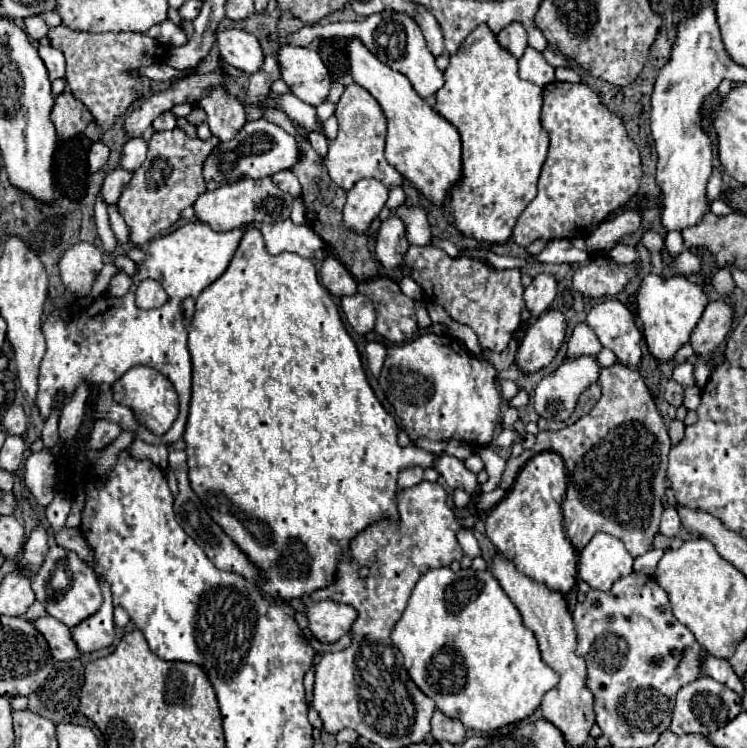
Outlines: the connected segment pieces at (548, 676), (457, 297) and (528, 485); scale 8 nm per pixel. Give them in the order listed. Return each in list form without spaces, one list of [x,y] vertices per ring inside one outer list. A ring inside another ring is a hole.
[[[442,567],[442,569],[430,569],[426,571],[420,581],[416,583],[410,599],[408,599],[408,605],[406,605],[406,611],[402,615],[402,619],[396,623],[394,631],[392,631],[392,643],[398,647],[398,651],[402,653],[404,657],[404,667],[410,675],[410,679],[416,683],[416,687],[428,695],[430,699],[434,699],[434,703],[438,705],[438,709],[442,713],[446,713],[448,717],[458,717],[468,729],[476,729],[476,731],[494,731],[498,727],[504,727],[504,725],[510,725],[510,723],[516,723],[516,721],[522,721],[526,717],[530,717],[538,707],[540,707],[540,701],[542,701],[542,695],[552,689],[560,677],[558,673],[554,673],[540,657],[540,649],[538,649],[538,641],[534,637],[534,633],[522,625],[522,617],[518,613],[518,609],[514,609],[512,601],[506,597],[506,593],[502,591],[498,579],[490,573],[490,571],[474,571],[474,569],[460,569],[458,573],[454,573],[450,567]],[[448,651],[452,651],[456,657],[450,657]]]
[[[412,245],[402,263],[400,269],[406,277],[414,279],[428,301],[434,301],[442,305],[452,319],[456,319],[462,325],[468,325],[480,341],[482,349],[488,351],[504,351],[510,343],[512,333],[522,323],[522,293],[524,287],[520,283],[520,269],[492,269],[480,259],[468,259],[468,257],[448,257],[442,249],[434,245]]]
[[[552,451],[534,455],[518,473],[506,497],[486,513],[486,535],[514,567],[546,585],[550,591],[568,595],[576,583],[576,553],[562,527],[562,499],[566,493],[564,459]]]

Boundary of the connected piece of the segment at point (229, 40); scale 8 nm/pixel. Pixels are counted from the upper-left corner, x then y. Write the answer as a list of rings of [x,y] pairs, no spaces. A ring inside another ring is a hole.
[[[224,29],[216,39],[220,47],[220,57],[228,65],[244,71],[248,75],[258,73],[264,65],[264,51],[258,39],[242,29]]]

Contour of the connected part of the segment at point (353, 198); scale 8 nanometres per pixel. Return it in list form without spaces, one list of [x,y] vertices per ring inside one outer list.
[[[360,179],[352,191],[348,191],[348,201],[342,209],[344,225],[350,231],[366,233],[370,223],[378,217],[380,209],[388,199],[388,189],[376,179]]]

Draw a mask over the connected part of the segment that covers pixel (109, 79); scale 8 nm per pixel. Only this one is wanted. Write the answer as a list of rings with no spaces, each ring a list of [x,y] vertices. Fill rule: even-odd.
[[[58,25],[50,27],[48,39],[66,57],[66,81],[72,95],[90,109],[102,129],[112,129],[114,121],[150,91],[150,79],[142,77],[138,69],[162,61],[168,53],[162,43],[146,39],[144,33],[82,33]]]

